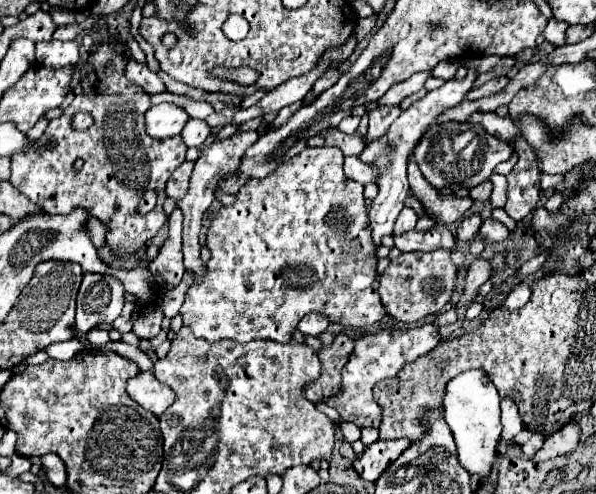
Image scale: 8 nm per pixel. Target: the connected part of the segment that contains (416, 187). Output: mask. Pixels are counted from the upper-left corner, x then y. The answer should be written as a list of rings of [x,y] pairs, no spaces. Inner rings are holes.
[[[409,160],[409,188],[411,194],[423,204],[427,216],[431,216],[437,224],[453,224],[457,222],[473,204],[473,200],[467,198],[457,198],[457,196],[445,196],[437,188],[433,188],[421,174],[419,166],[415,160]]]

